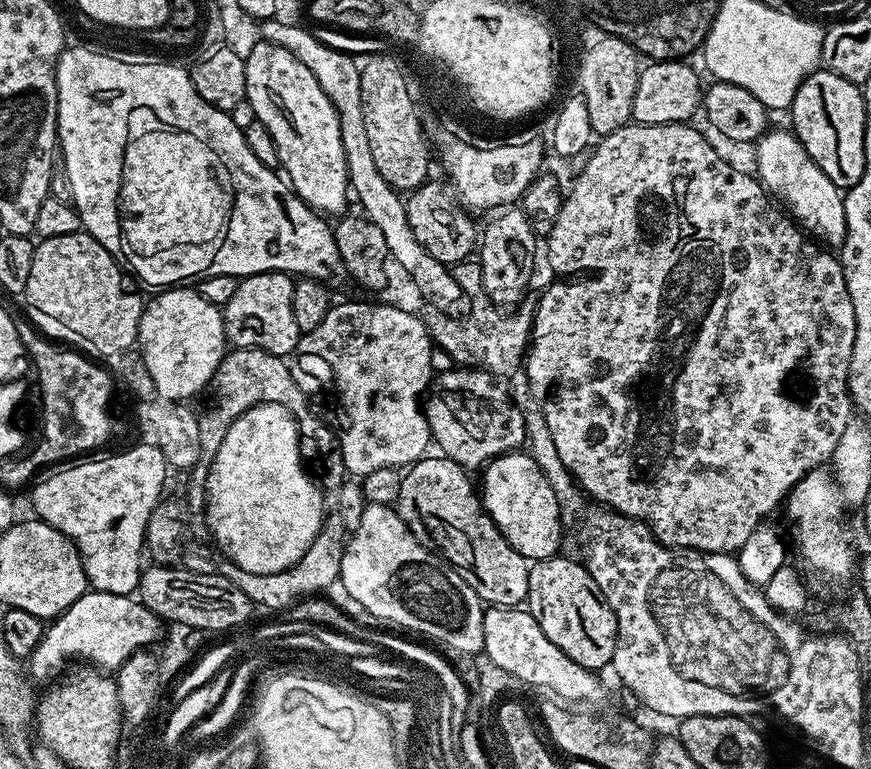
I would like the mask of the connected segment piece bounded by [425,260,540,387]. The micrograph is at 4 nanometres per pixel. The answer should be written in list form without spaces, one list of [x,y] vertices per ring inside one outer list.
[[[468,260],[459,265],[458,279],[461,293],[466,300],[470,300],[470,316],[456,318],[452,316],[454,314],[442,312],[427,319],[425,324],[435,347],[442,348],[454,358],[470,357],[469,361],[475,367],[483,368],[484,371],[507,382],[511,387],[525,387],[527,385],[527,352],[531,345],[532,324],[539,304],[539,293],[530,290],[516,309],[508,313],[497,307],[486,294],[482,284],[481,268],[477,261]]]

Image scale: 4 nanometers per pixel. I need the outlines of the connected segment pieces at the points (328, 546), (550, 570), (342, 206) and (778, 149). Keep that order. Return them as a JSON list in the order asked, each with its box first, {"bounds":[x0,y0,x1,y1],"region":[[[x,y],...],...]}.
[{"bounds":[218,510,346,610],"region":[[[332,510],[324,517],[324,523],[313,544],[297,564],[291,568],[282,569],[280,573],[254,574],[235,564],[230,559],[225,559],[219,565],[218,571],[221,576],[230,578],[242,594],[252,599],[253,605],[264,608],[280,608],[286,610],[298,600],[315,597],[323,588],[335,585],[340,579],[340,567],[342,566],[342,554],[346,543],[346,525],[340,517],[339,511]]]},{"bounds":[526,554,616,670],"region":[[[564,554],[551,556],[548,560],[537,560],[528,570],[528,599],[526,601],[527,611],[542,626],[542,634],[562,650],[578,666],[600,670],[600,667],[611,665],[614,646],[616,645],[616,616],[612,613],[612,608],[604,597],[600,595],[598,586],[594,578],[589,574],[587,567],[583,563],[575,564],[572,560],[567,560]]]},{"bounds":[244,42,350,214],"region":[[[267,42],[254,46],[254,50],[250,50],[250,54],[245,59],[244,65],[246,66],[248,101],[250,106],[254,106],[258,123],[266,126],[266,130],[270,130],[270,138],[274,138],[274,146],[278,146],[280,168],[292,191],[305,204],[321,214],[343,213],[349,207],[347,204],[348,200],[350,201],[350,185],[348,163],[342,148],[342,130],[338,122],[336,107],[330,102],[322,86],[318,86],[318,78],[314,78],[311,70],[302,66],[302,62],[298,62],[298,58],[290,54],[290,50]]]},{"bounds":[755,128,846,249],"region":[[[774,128],[766,131],[755,142],[756,176],[809,237],[815,238],[821,245],[827,246],[829,249],[839,249],[846,238],[844,192],[838,186],[834,186],[834,182],[830,182],[830,178],[826,178],[826,174],[822,174],[822,170],[814,162],[814,158],[810,158],[810,154],[806,154],[806,150],[795,132],[791,130],[783,132],[780,128]]]}]

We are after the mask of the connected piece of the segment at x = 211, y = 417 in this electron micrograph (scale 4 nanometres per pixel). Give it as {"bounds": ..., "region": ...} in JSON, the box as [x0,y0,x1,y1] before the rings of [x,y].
{"bounds":[188,348,306,514],"region":[[[232,348],[225,351],[220,360],[218,370],[212,375],[210,393],[212,405],[205,412],[199,413],[198,422],[198,462],[190,469],[192,476],[188,480],[188,508],[198,514],[205,511],[207,498],[207,476],[212,472],[212,463],[218,448],[226,436],[231,424],[246,414],[252,407],[262,403],[282,403],[293,410],[300,410],[306,404],[304,391],[294,382],[288,369],[288,360],[283,356],[275,356],[257,348]]]}

